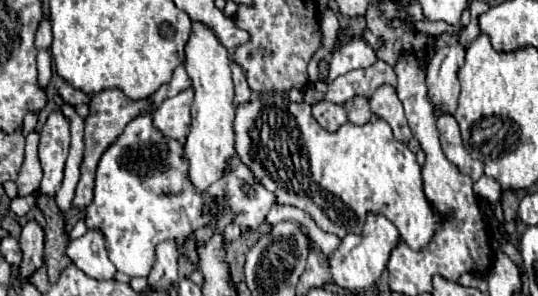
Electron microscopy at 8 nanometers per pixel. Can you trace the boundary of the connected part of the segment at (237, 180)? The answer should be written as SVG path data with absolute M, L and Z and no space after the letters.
M184 65L176 67L172 81L162 85L152 97L148 97L150 109L146 113L134 117L126 125L122 135L104 151L104 155L100 157L98 167L96 167L94 201L92 201L90 209L86 209L86 219L84 221L86 221L88 229L100 231L104 235L106 251L108 251L110 261L116 265L118 271L126 273L128 277L146 277L150 273L150 269L154 265L154 259L156 259L156 245L158 243L172 239L178 245L184 245L184 241L198 227L206 227L212 221L222 219L226 213L230 213L234 217L234 223L240 225L242 229L256 229L260 223L264 223L270 207L276 203L276 195L272 195L272 191L268 191L266 187L260 187L260 183L256 183L256 177L252 175L252 171L248 171L248 167L244 167L244 163L240 163L238 155L228 159L228 167L216 183L212 183L202 193L196 191L196 187L188 179L188 159L184 155L184 145L178 139L168 139L168 137L160 135L160 131L152 125L154 109L166 97L174 97L174 95L182 93L184 89L188 89L190 85L192 85L192 81L186 75Z

